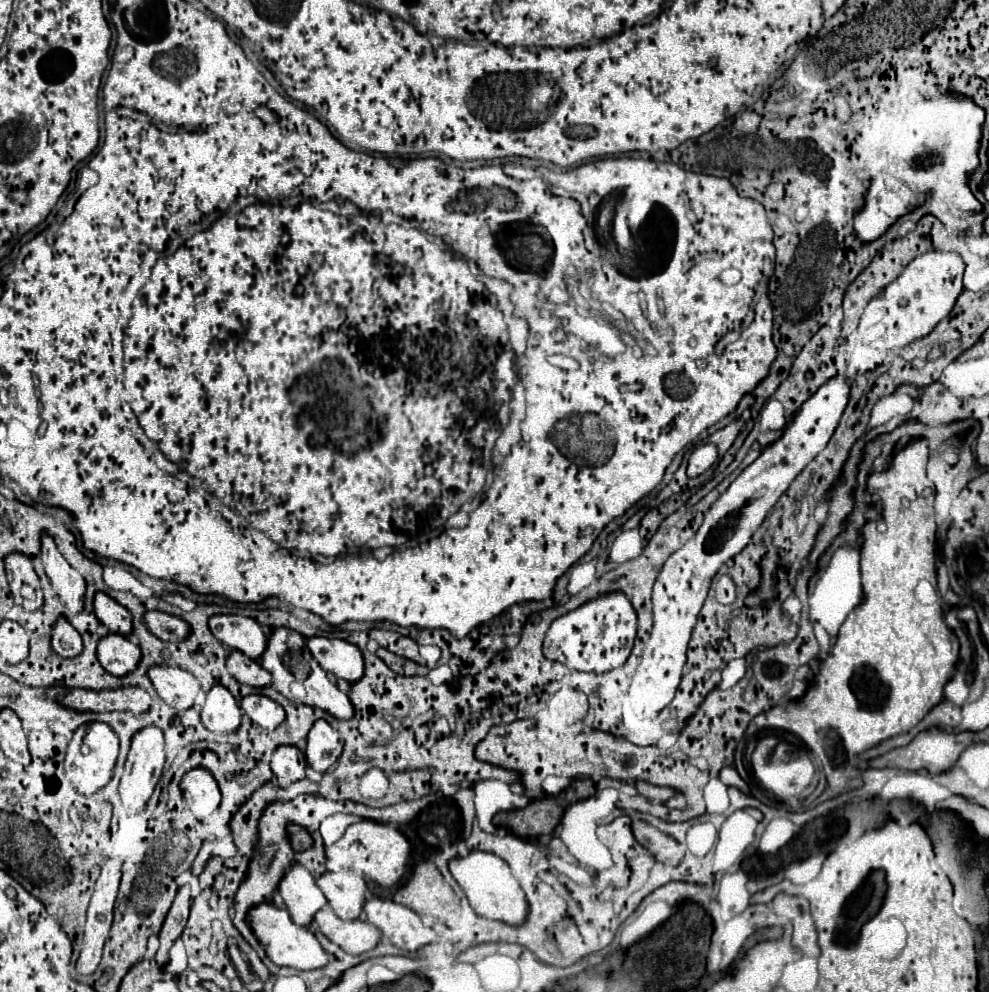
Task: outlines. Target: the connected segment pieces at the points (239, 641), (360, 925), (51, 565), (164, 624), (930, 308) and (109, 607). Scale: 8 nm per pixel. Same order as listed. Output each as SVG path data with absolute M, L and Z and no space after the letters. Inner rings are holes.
M212 616L210 632L228 648L244 652L248 658L258 660L266 648L262 626L246 616Z
M324 906L314 916L314 922L318 924L324 936L328 936L334 944L338 944L348 954L356 954L356 956L372 950L382 938L376 926L368 924L366 920L352 920L352 922L340 920L330 906Z
M42 536L42 564L46 576L52 582L52 588L66 604L70 612L84 610L84 596L86 596L86 582L84 578L64 560L58 552L54 540L50 536Z
M146 612L146 626L154 636L158 636L160 640L166 640L166 642L186 640L188 632L190 632L186 620L164 614L164 612Z
M930 250L926 254L916 256L904 268L904 272L884 288L880 296L868 302L860 318L860 330L870 336L872 344L878 350L900 350L910 342L928 336L936 328L936 324L952 312L960 292L964 290L962 274L964 262L954 252L942 254ZM878 326L884 326L880 328L882 332L876 332Z
M98 592L94 598L94 612L98 620L110 628L110 632L128 636L132 632L132 614L120 606L116 600L106 596L104 592Z

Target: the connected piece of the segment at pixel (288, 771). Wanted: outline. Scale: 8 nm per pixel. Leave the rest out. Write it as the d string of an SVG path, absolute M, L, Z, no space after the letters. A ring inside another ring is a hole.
M280 746L272 754L270 768L272 768L276 780L280 782L280 786L286 786L286 784L292 784L292 782L304 778L306 758L296 746Z

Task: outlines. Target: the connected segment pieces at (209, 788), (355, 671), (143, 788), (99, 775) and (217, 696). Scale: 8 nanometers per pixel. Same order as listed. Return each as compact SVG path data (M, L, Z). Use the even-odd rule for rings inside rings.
M204 768L190 770L184 776L182 794L184 794L184 802L188 804L188 808L196 818L208 818L220 806L222 800L218 782Z
M308 638L306 644L316 662L336 678L354 684L356 680L360 680L360 676L364 676L364 658L358 646L346 640L330 638Z
M146 726L140 732L136 732L132 738L132 748L128 752L122 780L120 780L120 798L124 800L124 804L132 814L142 812L142 808L146 806L148 798L152 796L162 776L162 768L164 768L164 734L156 726Z
M90 722L74 732L68 744L64 770L70 782L76 786L76 790L84 796L90 796L110 782L112 770L116 766L116 756L118 756L118 736L114 734L114 730L104 722Z
M216 684L206 694L206 704L202 708L202 724L210 732L234 732L240 726L242 712L236 698L228 692L228 688Z

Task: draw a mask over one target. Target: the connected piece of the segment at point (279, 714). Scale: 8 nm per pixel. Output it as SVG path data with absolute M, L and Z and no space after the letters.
M250 694L246 696L242 702L240 702L242 710L250 716L250 720L266 730L274 730L278 728L286 714L284 714L284 708L280 704L276 704L274 700L270 700L268 696L262 696L262 694Z

